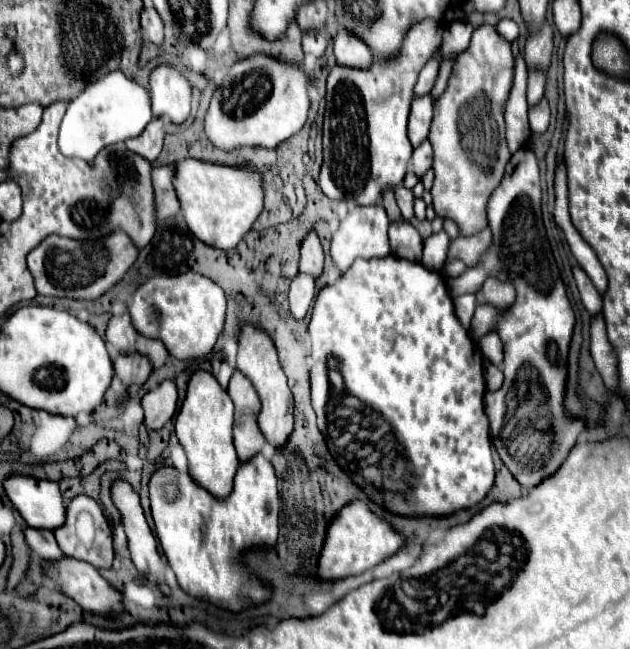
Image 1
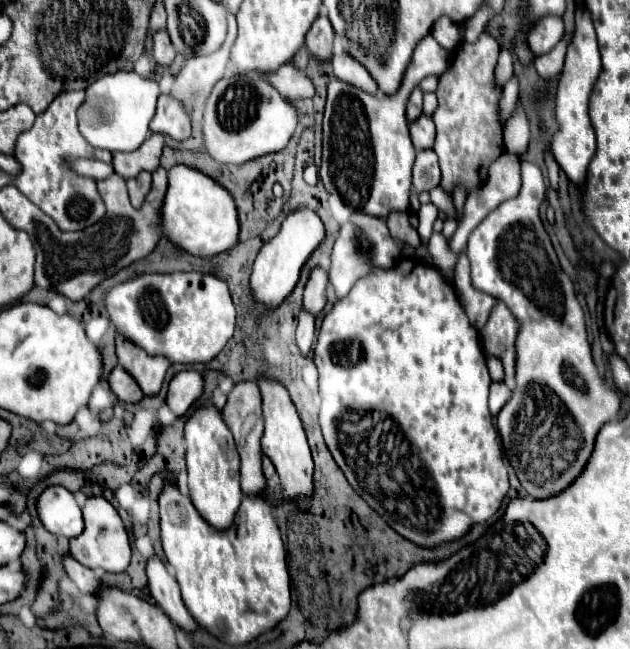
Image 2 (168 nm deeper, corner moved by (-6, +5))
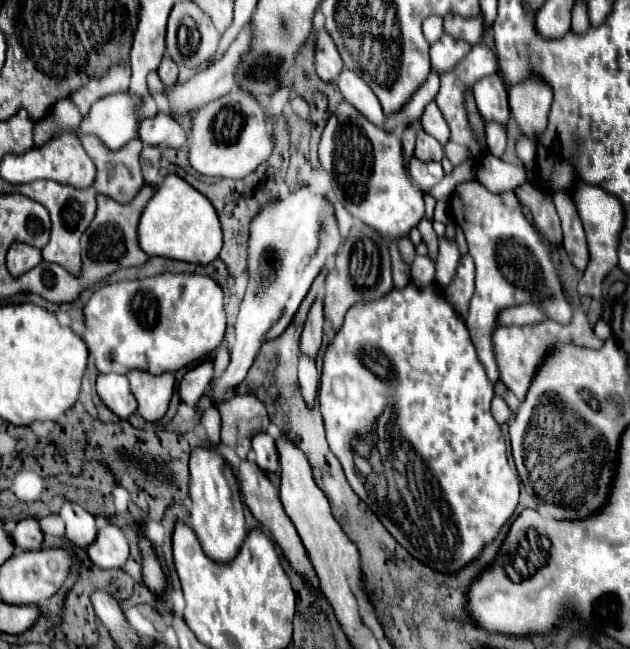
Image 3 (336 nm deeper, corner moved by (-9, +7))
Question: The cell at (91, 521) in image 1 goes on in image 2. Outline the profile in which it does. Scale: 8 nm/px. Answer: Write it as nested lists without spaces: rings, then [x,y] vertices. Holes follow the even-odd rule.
[[[88,498],[82,506],[86,528],[80,536],[70,540],[70,552],[72,556],[86,568],[92,570],[104,570],[104,572],[124,572],[130,564],[130,540],[126,526],[116,512],[116,508],[106,498]]]

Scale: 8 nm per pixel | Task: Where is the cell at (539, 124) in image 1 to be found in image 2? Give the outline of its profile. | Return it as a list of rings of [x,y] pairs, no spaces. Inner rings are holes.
[[[564,36],[564,38],[560,40],[560,44],[558,44],[552,52],[548,52],[548,54],[544,54],[544,56],[538,56],[538,58],[534,60],[534,68],[536,68],[536,72],[538,72],[544,80],[552,80],[554,76],[558,76],[558,74],[562,72],[566,48],[568,48],[570,42],[572,42],[572,36]]]

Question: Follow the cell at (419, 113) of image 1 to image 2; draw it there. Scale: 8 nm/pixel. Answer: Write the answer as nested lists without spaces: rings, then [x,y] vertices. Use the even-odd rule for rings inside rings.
[[[424,114],[410,126],[410,138],[412,138],[412,144],[414,144],[416,150],[432,148],[434,146],[434,136],[436,136],[434,122],[432,122],[432,118],[428,118]]]

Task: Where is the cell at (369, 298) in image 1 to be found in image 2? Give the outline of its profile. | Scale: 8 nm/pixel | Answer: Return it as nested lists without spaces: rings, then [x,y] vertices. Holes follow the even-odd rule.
[[[404,260],[390,270],[374,268],[370,276],[358,280],[358,284],[350,290],[350,294],[334,304],[334,308],[326,314],[320,336],[314,348],[314,364],[320,372],[320,426],[324,434],[324,442],[334,456],[336,464],[344,472],[350,486],[370,504],[370,508],[384,518],[384,522],[396,530],[406,540],[422,546],[436,548],[448,542],[454,542],[470,532],[472,526],[484,524],[490,516],[494,516],[502,500],[506,498],[510,484],[508,472],[502,462],[502,444],[500,436],[494,428],[494,418],[488,410],[488,388],[492,384],[486,356],[480,346],[480,336],[476,328],[466,320],[466,314],[456,298],[454,288],[436,272],[434,266],[428,266],[418,260]]]

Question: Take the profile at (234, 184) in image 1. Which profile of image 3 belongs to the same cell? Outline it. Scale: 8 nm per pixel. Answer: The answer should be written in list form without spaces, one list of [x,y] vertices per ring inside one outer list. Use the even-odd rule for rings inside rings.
[[[169,174],[141,214],[139,244],[149,256],[209,264],[219,256],[223,248],[223,228],[217,210],[209,202],[209,198],[205,198],[181,176]]]

